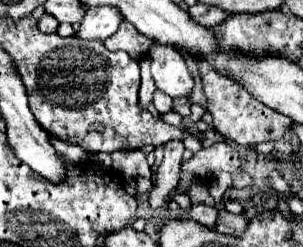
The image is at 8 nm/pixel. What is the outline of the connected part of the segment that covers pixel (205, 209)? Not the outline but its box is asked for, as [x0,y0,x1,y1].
[189,204,217,228]

